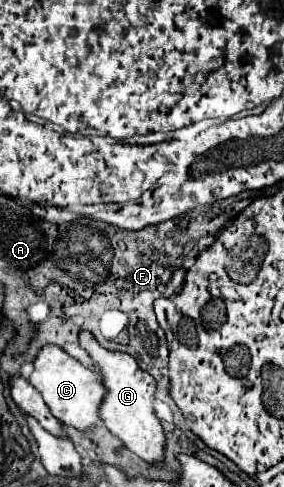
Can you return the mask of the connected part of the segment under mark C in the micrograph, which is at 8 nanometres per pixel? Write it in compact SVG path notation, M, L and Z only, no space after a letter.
M57 345L41 347L33 361L33 367L35 369L27 381L41 393L49 411L61 423L67 423L77 429L89 429L95 427L95 423L99 423L99 405L105 389L91 369L87 369L81 361L77 361Z

